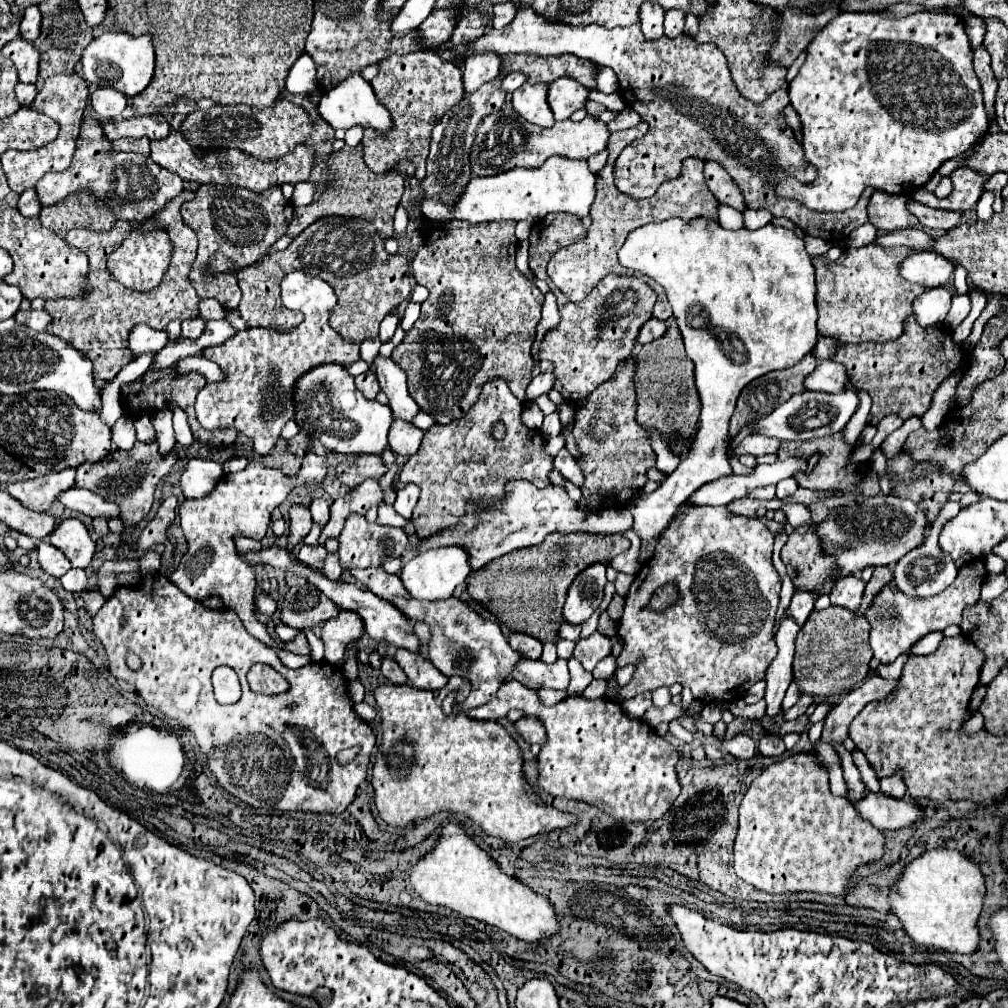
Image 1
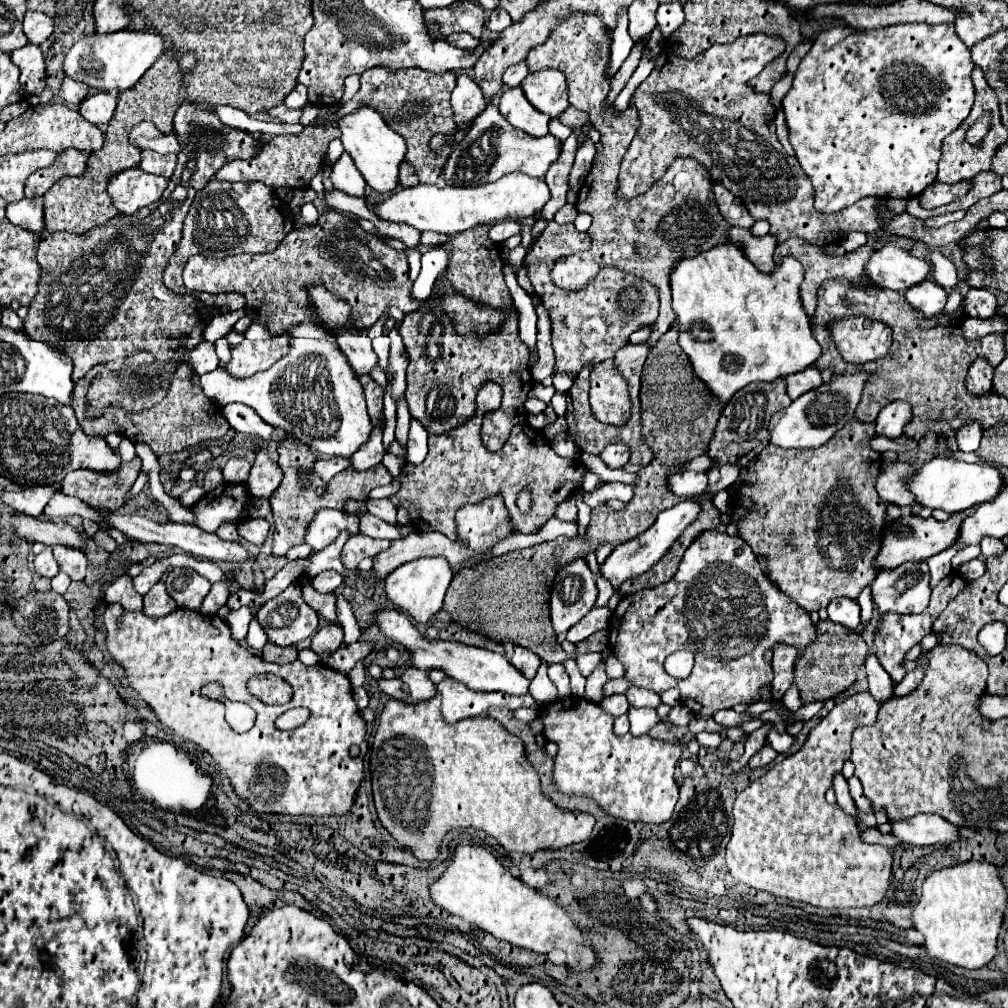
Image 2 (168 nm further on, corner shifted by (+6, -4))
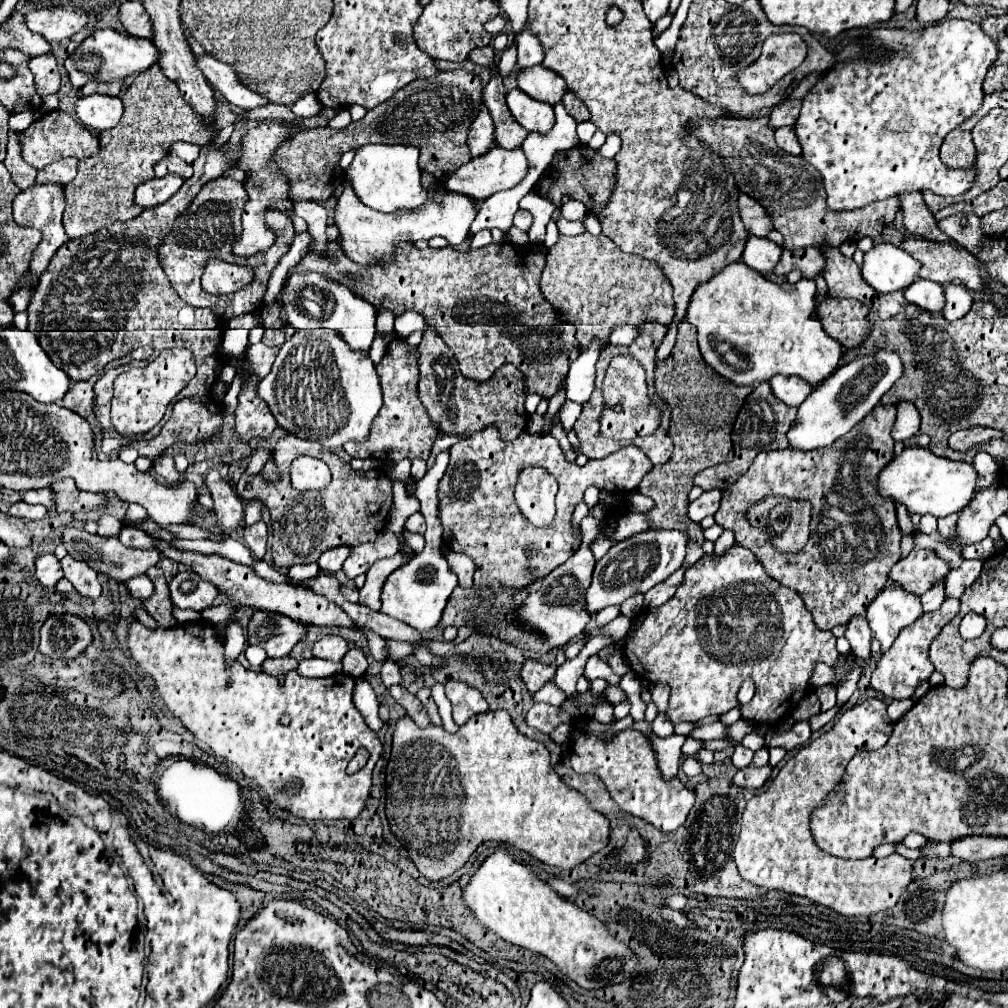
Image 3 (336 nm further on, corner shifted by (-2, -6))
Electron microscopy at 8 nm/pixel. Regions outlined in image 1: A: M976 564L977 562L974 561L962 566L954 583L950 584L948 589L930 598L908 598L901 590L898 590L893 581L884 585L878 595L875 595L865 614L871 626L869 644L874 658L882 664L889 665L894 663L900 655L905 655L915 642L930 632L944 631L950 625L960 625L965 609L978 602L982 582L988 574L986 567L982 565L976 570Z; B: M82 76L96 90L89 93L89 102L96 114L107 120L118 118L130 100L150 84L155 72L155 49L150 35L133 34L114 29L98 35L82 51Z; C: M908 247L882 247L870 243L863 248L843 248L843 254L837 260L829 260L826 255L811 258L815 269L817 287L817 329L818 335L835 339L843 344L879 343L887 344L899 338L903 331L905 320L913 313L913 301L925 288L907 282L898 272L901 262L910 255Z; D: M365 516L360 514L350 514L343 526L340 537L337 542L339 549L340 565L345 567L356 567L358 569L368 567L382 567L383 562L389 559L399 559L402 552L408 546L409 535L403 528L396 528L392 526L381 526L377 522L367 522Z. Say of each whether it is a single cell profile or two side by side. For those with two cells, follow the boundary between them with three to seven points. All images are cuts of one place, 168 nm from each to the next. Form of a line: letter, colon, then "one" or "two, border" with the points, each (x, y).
A: one
B: two, border (97, 87), (112, 86), (123, 92), (130, 99)
C: one
D: one

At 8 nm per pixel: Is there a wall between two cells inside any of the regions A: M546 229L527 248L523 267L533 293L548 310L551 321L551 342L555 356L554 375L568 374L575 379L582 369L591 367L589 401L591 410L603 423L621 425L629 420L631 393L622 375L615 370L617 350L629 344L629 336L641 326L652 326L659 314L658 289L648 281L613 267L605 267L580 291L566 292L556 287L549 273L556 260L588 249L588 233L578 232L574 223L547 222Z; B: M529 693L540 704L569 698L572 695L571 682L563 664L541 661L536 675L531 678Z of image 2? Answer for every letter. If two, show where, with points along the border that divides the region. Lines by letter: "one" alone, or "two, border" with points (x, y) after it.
A: one
B: two, border (549, 664), (547, 668), (548, 679), (556, 688), (559, 698)

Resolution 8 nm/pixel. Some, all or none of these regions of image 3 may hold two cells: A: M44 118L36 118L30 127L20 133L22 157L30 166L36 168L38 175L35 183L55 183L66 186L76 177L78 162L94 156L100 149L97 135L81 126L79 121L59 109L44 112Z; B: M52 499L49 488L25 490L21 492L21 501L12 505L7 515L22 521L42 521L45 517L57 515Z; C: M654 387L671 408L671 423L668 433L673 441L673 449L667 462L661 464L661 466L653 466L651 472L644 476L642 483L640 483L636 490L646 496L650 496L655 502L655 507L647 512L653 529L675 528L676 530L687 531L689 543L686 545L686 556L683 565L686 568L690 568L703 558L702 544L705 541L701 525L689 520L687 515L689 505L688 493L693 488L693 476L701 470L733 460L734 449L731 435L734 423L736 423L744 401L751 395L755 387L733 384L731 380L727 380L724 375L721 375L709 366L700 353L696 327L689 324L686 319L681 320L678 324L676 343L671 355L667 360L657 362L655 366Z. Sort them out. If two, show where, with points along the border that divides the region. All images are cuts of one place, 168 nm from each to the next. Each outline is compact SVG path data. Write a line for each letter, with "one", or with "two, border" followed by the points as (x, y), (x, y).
A: two, border (78, 161), (72, 156), (67, 156), (57, 159), (39, 170)
B: two, border (21, 501), (42, 504), (48, 510), (46, 512), (48, 516)
C: one

